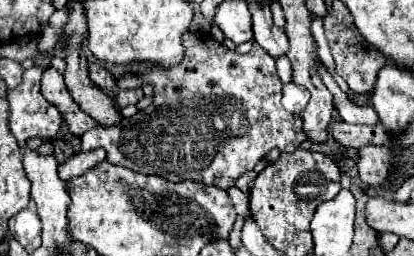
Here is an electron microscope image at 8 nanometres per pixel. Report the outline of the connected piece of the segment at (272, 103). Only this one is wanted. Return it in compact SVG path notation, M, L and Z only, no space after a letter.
M186 32L184 34L184 56L180 64L172 66L172 76L168 68L154 66L146 74L124 74L116 78L116 84L124 90L142 88L150 84L156 88L152 106L138 112L132 118L122 118L114 126L96 126L82 136L82 150L94 150L102 146L108 152L112 164L132 168L140 174L156 174L170 182L196 180L204 184L228 190L234 182L254 170L256 162L266 156L272 148L280 152L294 152L308 136L304 136L302 120L282 108L282 82L276 74L276 62L260 48L256 42L248 54L238 54L222 46L216 38L206 32Z

